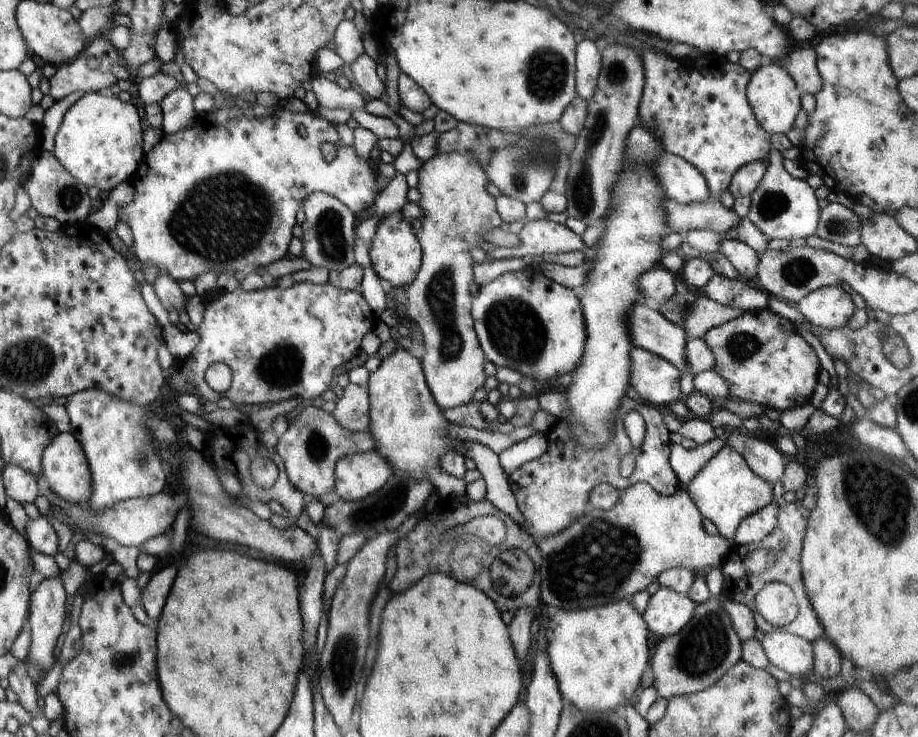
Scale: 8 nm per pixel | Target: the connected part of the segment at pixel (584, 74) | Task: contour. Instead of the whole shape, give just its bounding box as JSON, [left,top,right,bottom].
[575,39,602,101]

